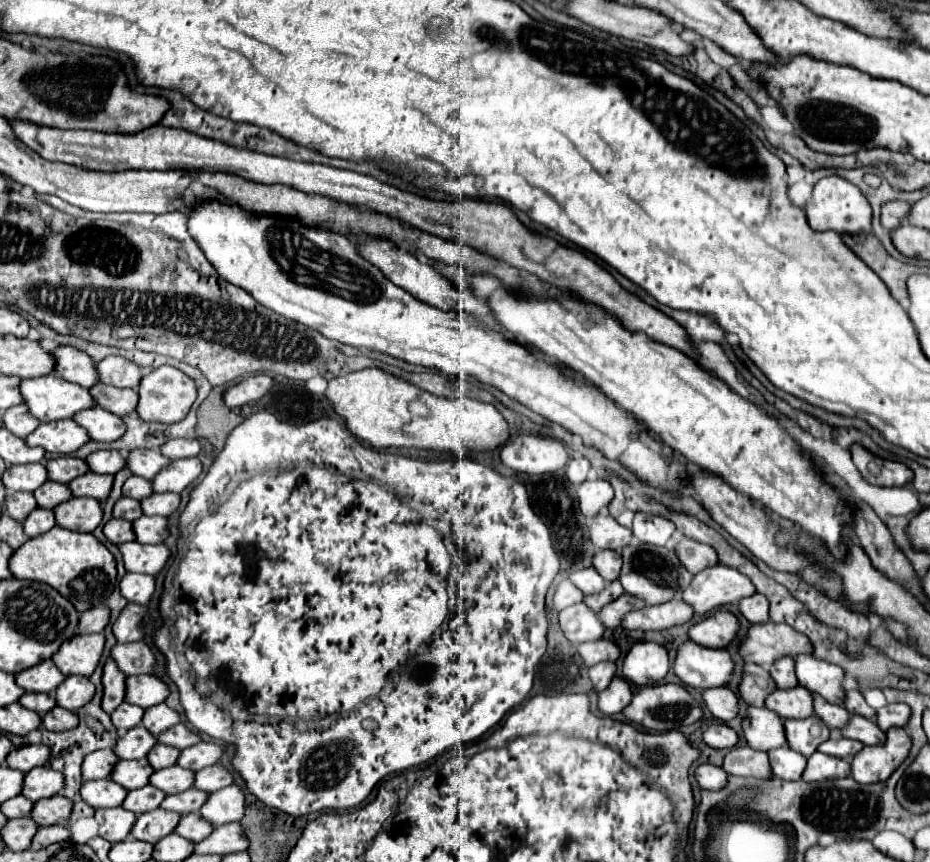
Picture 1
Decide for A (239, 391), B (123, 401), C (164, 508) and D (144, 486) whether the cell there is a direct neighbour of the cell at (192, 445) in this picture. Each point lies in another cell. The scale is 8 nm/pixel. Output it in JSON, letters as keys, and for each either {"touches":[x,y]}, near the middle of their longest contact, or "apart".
{"A":"apart","B":"apart","C":"apart","D":"apart"}

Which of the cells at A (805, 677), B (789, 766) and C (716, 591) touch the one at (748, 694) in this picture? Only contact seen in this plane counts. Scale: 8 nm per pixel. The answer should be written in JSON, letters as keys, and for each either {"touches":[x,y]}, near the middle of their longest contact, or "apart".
{"A":"apart","B":"apart","C":"apart"}

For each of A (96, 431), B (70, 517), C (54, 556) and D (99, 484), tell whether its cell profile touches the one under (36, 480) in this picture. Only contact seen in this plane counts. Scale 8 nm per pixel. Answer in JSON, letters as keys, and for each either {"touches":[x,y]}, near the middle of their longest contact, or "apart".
{"A":"apart","B":"apart","C":"apart","D":"apart"}

